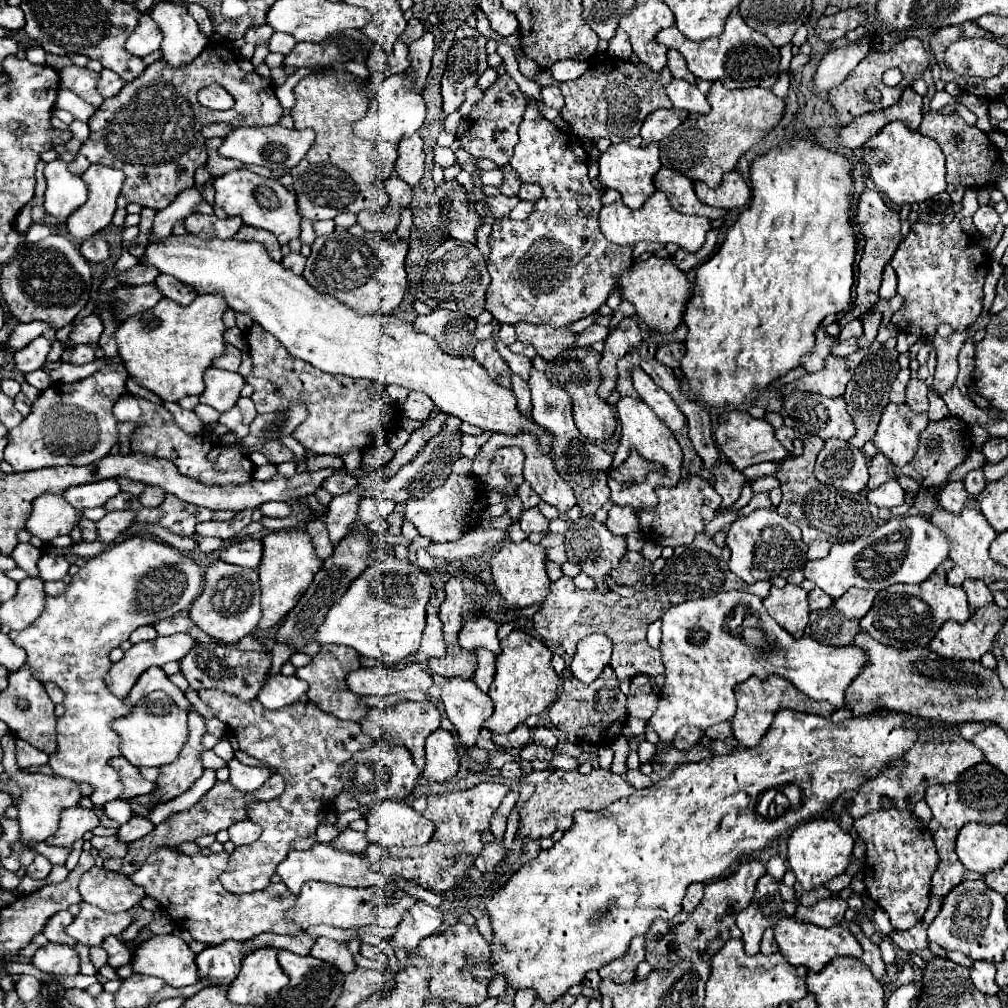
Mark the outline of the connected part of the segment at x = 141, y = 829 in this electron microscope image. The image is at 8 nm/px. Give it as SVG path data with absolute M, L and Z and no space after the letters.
M133 816L127 824L119 826L117 838L121 838L121 842L129 844L129 842L133 842L133 840L137 840L137 838L143 838L143 836L149 834L153 828L155 828L155 826L153 826L149 820L145 820L145 818L135 818L135 816Z

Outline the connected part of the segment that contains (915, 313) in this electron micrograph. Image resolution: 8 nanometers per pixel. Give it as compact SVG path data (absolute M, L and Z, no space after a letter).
M967 189L961 204L962 209L951 224L915 222L893 254L891 266L899 280L897 292L905 302L903 308L893 314L891 322L907 334L925 338L935 334L937 324L951 324L955 330L963 330L971 326L983 310L983 282L991 258L961 228L961 221L972 217L979 208L977 190Z

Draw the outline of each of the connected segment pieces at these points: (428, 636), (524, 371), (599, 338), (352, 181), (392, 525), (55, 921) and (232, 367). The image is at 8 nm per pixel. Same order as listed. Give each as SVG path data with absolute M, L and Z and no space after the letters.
M431 604L427 606L427 626L423 630L423 642L419 652L415 654L415 662L425 662L429 658L441 658L445 654L445 640L443 640L443 624L437 616L437 608Z
M495 334L495 348L497 348L497 352L501 354L501 358L509 364L509 368L513 370L513 374L521 376L523 380L529 378L529 372L531 372L531 360L529 360L527 356L517 356L517 354L509 352L509 350L507 350L507 344L501 342L501 338L499 338L497 334Z
M595 322L593 326L589 326L581 334L577 334L577 338L575 338L575 342L571 346L591 346L595 342L603 342L607 338L607 334L609 334L609 330Z
M333 68L319 74L305 76L295 88L295 106L291 116L295 128L313 128L317 140L307 152L307 156L291 168L293 190L297 194L297 204L301 214L311 220L335 218L341 212L361 212L361 210L385 210L389 196L385 192L385 180L391 176L397 160L397 146L391 142L361 140L353 134L353 122L357 122L367 110L367 94L363 94L363 80L343 82L337 78Z
M395 508L395 510L387 516L387 522L389 522L389 534L399 536L399 534L401 534L401 524L403 524L403 514L401 514L401 508Z
M63 910L61 914L55 914L53 918L49 918L43 934L47 936L49 942L59 942L59 944L69 944L69 946L73 946L75 940L65 932L65 928L67 928L71 922L73 922L73 916L71 916L67 910Z
M227 344L225 346L225 354L221 358L217 358L217 362L213 362L215 368L229 370L229 372L237 372L239 364L241 364L241 352L231 344Z

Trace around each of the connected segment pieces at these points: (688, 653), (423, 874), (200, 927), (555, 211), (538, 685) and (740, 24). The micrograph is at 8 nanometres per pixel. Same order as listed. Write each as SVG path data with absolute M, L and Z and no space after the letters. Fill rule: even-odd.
M729 590L729 592L717 592L711 598L701 598L701 600L687 600L683 604L671 606L665 610L665 614L661 616L661 654L663 654L663 666L665 666L665 684L661 690L663 700L659 700L659 706L655 710L655 714L649 718L651 728L659 734L659 738L663 742L671 742L675 732L683 726L697 726L701 730L723 722L723 720L731 720L735 714L735 694L733 688L739 682L745 682L749 676L759 676L765 678L769 674L777 674L787 678L797 690L801 690L803 694L807 694L813 700L825 700L829 704L833 704L835 708L843 706L843 698L845 698L845 688L851 684L851 680L863 670L863 666L867 664L865 656L861 650L857 650L855 646L825 646L819 644L817 640L811 638L793 638L789 632L785 632L765 610L761 598L757 598L755 594L749 592L741 592L741 590ZM745 628L757 628L765 634L765 642L769 644L767 650L751 646L745 638L743 638L743 630Z
M487 782L461 792L427 796L425 816L437 826L431 842L427 842L421 848L391 848L391 850L377 844L369 844L364 855L368 859L370 870L380 872L387 878L401 876L405 880L413 880L421 888L435 892L455 888L467 878L469 868L475 866L475 860L485 844L481 842L481 832L491 830L491 818L509 792L511 792L509 784Z
M163 848L145 860L145 864L133 874L133 882L145 888L145 894L155 898L171 916L171 920L175 924L179 922L199 942L221 944L225 940L251 940L261 932L289 936L303 934L303 930L293 920L285 918L287 912L297 904L297 896L283 882L271 884L267 890L255 894L231 894L223 890L223 884L219 882L219 876L225 872L227 864L229 854L225 850L209 856L185 856Z
M527 98L527 110L519 126L519 142L509 162L521 182L537 182L543 188L543 196L537 200L535 210L527 220L499 218L493 222L493 242L487 270L491 284L487 288L485 308L501 324L549 324L569 326L593 312L607 300L617 288L621 274L629 272L633 264L633 246L613 246L597 226L597 214L601 210L603 192L591 186L587 178L587 154L581 148L581 140L571 130L559 130L545 120L535 106L533 98Z
M513 630L501 640L501 654L497 656L497 672L489 696L495 702L495 712L485 722L485 728L495 734L509 734L517 724L525 722L531 714L541 714L557 696L557 674L551 666L549 648L531 638L523 630Z
M733 10L727 18L725 30L721 36L717 38L709 38L703 42L693 42L687 40L677 26L665 28L657 34L657 42L667 46L667 48L675 48L679 50L685 60L687 66L691 70L693 76L701 78L701 80L721 80L725 82L725 88L751 88L751 86L759 86L761 80L773 76L779 68L779 48L773 46L767 37L762 33L751 30L745 20L739 16L737 10Z

